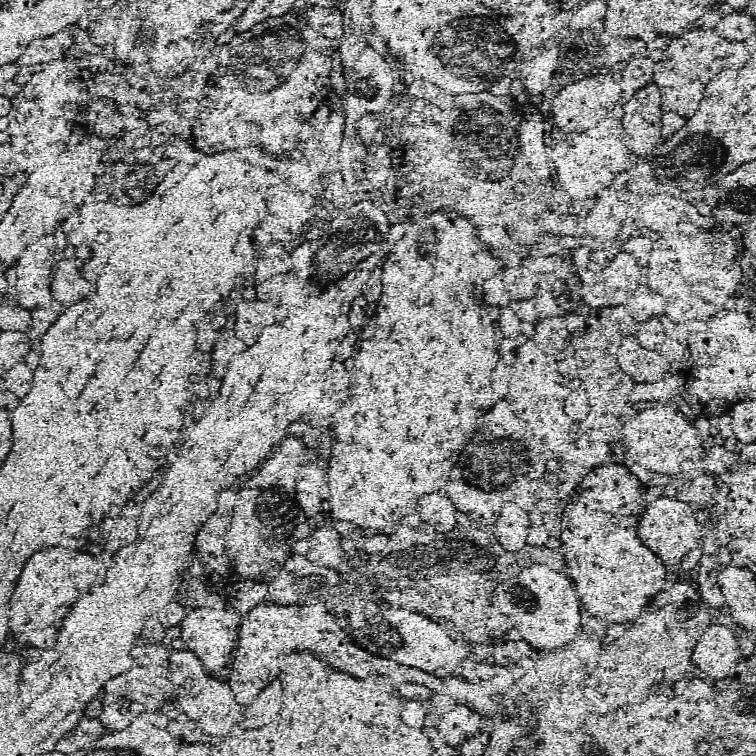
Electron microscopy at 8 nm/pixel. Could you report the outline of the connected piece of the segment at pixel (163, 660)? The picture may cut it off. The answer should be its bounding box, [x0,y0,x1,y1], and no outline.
[100,644,174,730]

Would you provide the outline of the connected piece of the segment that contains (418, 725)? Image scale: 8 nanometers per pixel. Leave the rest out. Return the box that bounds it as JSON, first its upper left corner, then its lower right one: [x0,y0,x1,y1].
[400,702,428,730]

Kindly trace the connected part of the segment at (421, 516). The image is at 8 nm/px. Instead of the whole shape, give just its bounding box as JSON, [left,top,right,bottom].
[416,494,454,532]

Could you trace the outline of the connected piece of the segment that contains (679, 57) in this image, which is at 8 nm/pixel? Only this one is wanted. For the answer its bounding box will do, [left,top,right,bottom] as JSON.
[652,30,750,118]

